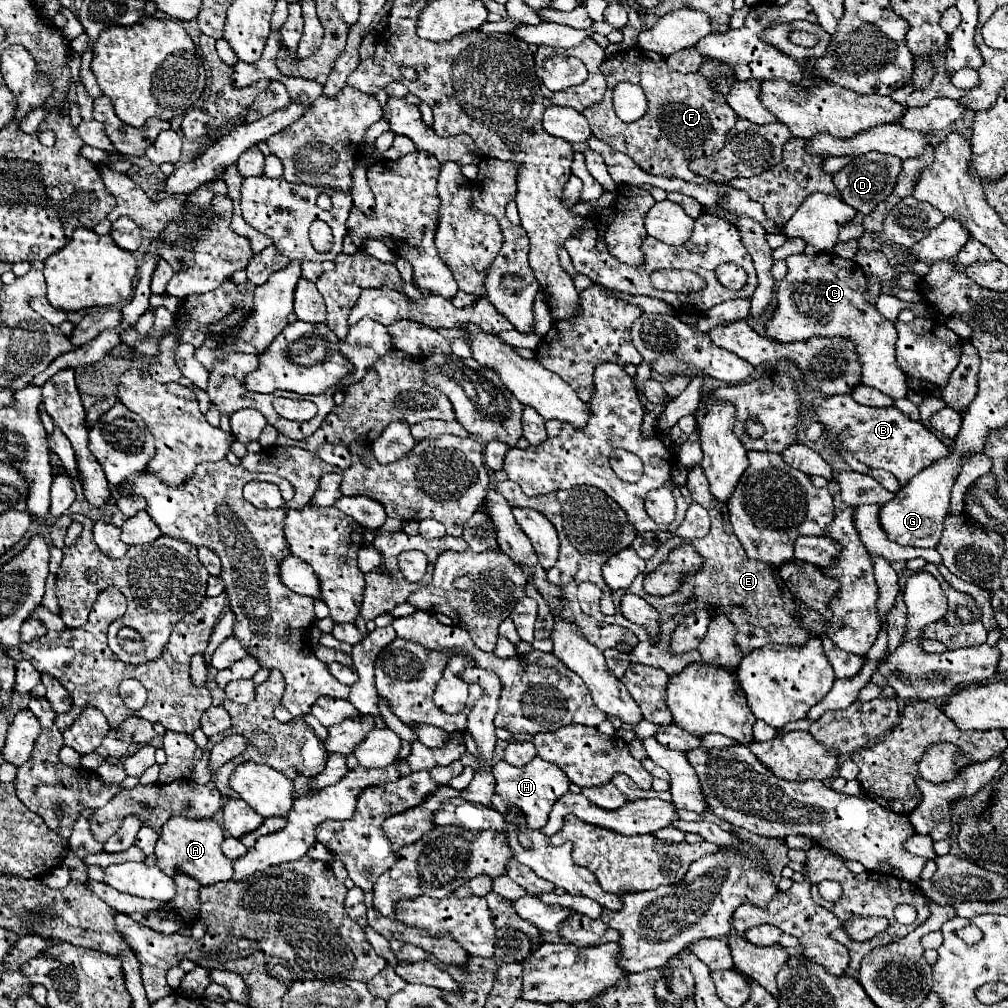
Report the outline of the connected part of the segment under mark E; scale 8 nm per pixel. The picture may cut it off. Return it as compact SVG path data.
M694 465L688 473L688 481L686 487L692 495L694 501L698 501L708 513L710 513L710 533L704 539L694 539L688 541L692 543L698 553L704 557L704 569L702 573L696 573L694 577L688 577L682 587L672 593L672 597L650 597L644 593L642 589L642 581L644 575L638 575L634 579L634 583L626 589L626 593L636 593L638 597L646 599L658 613L660 613L660 643L658 645L650 645L648 643L648 635L642 627L630 623L628 619L622 617L620 607L616 607L616 613L612 617L604 617L602 611L598 609L598 587L594 583L581 583L578 586L577 599L580 607L586 615L592 615L598 621L606 621L606 623L616 623L622 627L628 627L636 633L638 637L638 645L634 647L634 651L628 653L630 663L642 663L642 665L650 665L650 667L660 667L664 669L670 677L676 673L682 673L684 667L688 667L690 663L704 663L704 659L700 657L698 651L690 651L690 653L670 653L670 635L676 629L676 621L668 621L674 617L688 617L694 611L710 611L710 617L720 615L720 611L726 611L724 615L728 615L728 619L734 623L736 627L736 635L734 635L734 643L738 647L738 651L742 655L764 647L768 643L778 643L778 645L788 645L788 647L800 647L806 641L810 641L814 635L810 635L808 629L804 629L798 621L798 611L792 599L792 593L786 589L786 585L782 585L782 579L778 577L778 569L774 569L772 565L764 565L762 561L752 561L746 557L744 547L740 545L738 537L732 531L730 525L730 517L728 517L728 507L718 505L718 501L714 501L714 497L710 497L708 493L708 481L702 475L702 467Z

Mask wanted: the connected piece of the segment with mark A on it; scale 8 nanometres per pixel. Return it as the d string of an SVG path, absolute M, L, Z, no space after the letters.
M172 817L164 827L162 835L156 843L154 855L156 855L156 867L164 871L168 877L174 877L178 871L194 877L202 887L214 885L218 881L230 881L232 861L224 857L222 853L222 829L214 819L184 819L184 817Z

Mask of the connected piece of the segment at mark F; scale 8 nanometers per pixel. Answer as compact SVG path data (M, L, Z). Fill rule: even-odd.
M634 47L630 51L618 53L618 57L606 59L600 67L602 75L606 75L606 93L602 101L586 107L582 115L588 119L592 135L602 139L616 151L622 151L634 159L636 165L642 165L650 175L662 177L678 177L686 181L704 181L704 177L692 175L688 163L692 157L716 155L726 141L728 131L736 123L736 113L726 105L718 91L708 83L702 75L682 75L674 73L666 63L662 63L662 55L654 51L644 51ZM620 81L638 81L648 97L648 111L636 123L622 123L610 103L610 91Z

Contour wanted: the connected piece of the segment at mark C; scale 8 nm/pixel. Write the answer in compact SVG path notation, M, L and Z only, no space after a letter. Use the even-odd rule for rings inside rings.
M814 253L814 255L792 255L788 257L788 275L780 281L780 287L776 291L778 299L778 309L774 311L774 317L766 323L766 331L770 337L782 343L792 343L792 341L808 341L810 337L848 337L856 343L856 357L862 367L862 383L868 387L874 387L882 391L884 395L896 399L906 397L908 385L906 385L906 375L896 363L896 353L894 353L894 343L896 343L896 327L884 319L874 305L868 305L864 301L864 291L866 291L866 275L862 273L860 265L854 261L842 259L836 253Z

